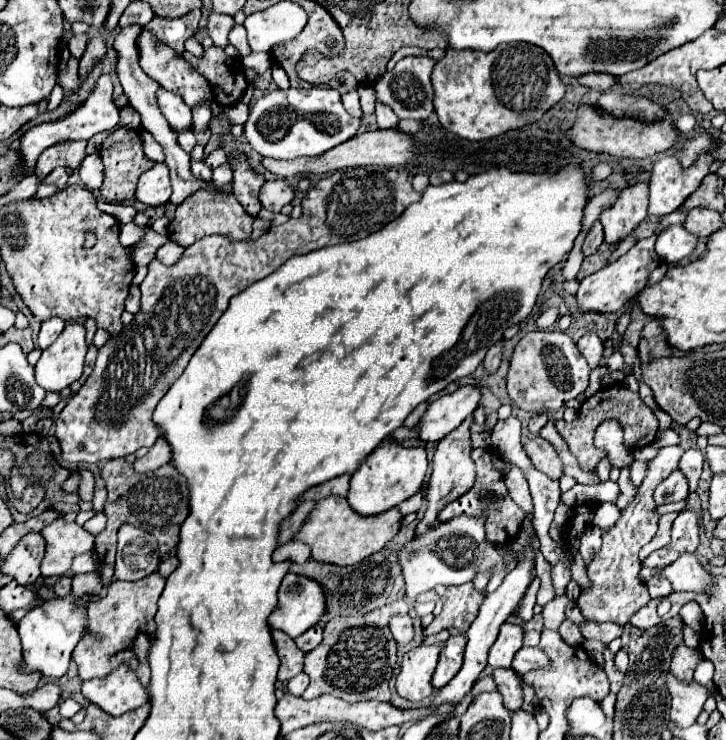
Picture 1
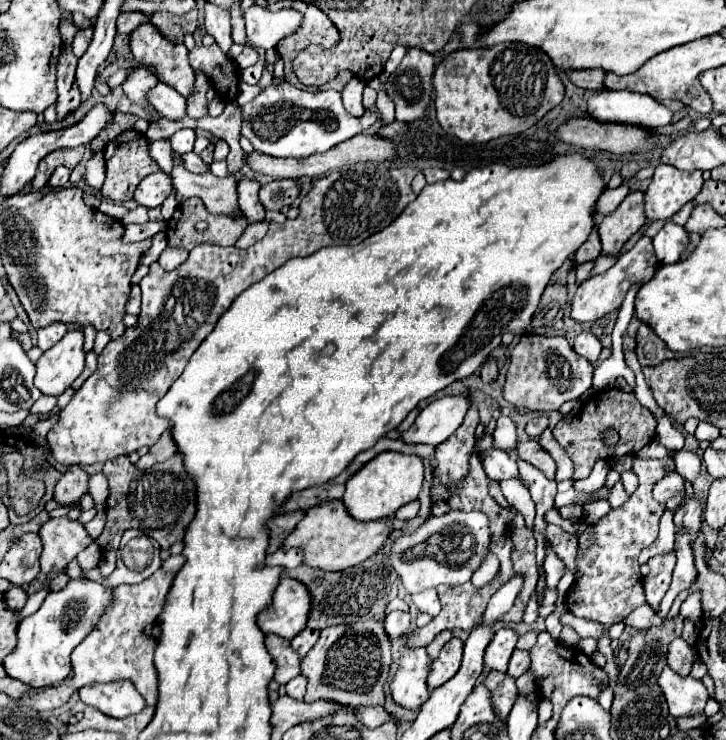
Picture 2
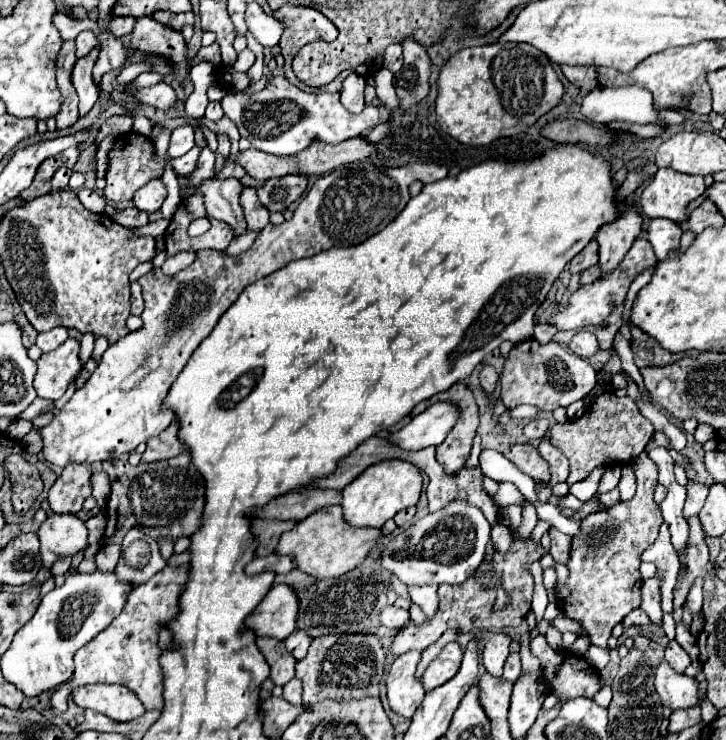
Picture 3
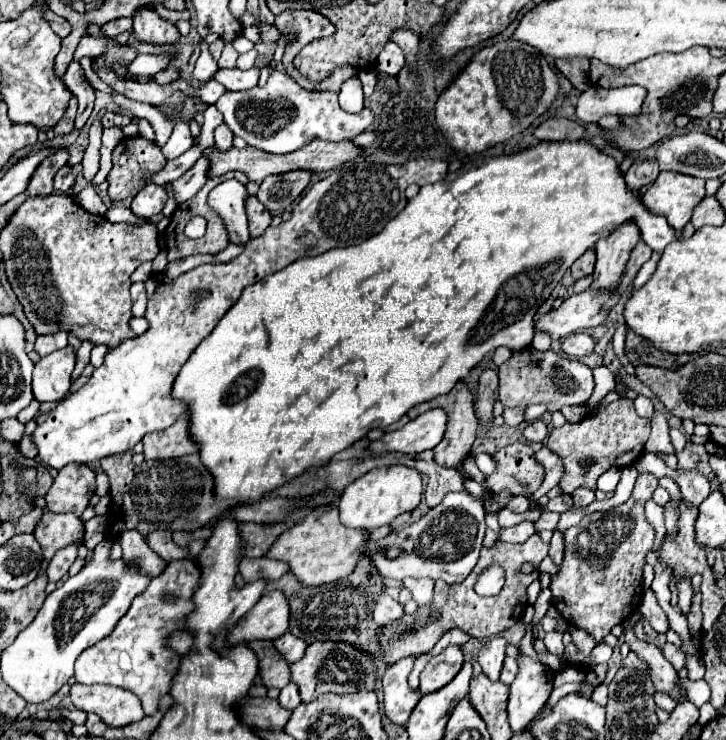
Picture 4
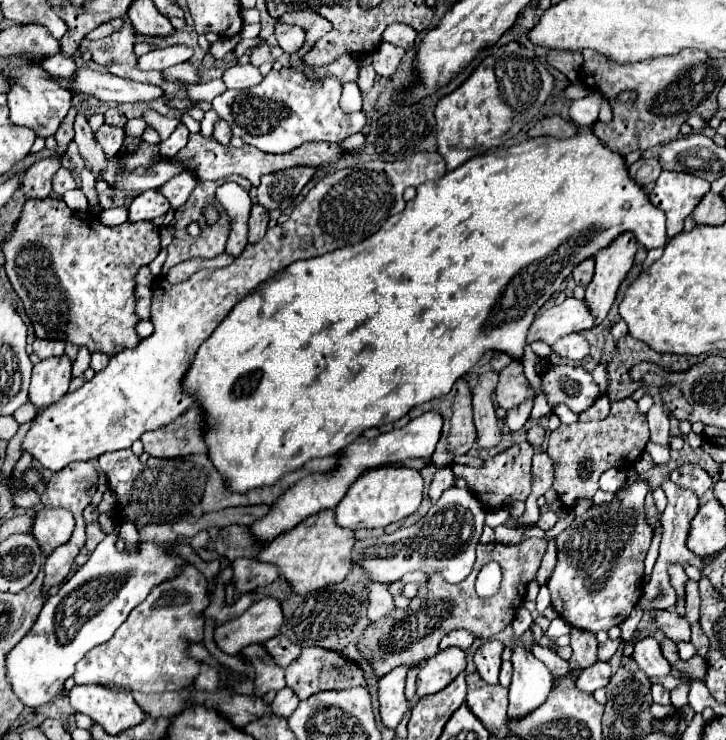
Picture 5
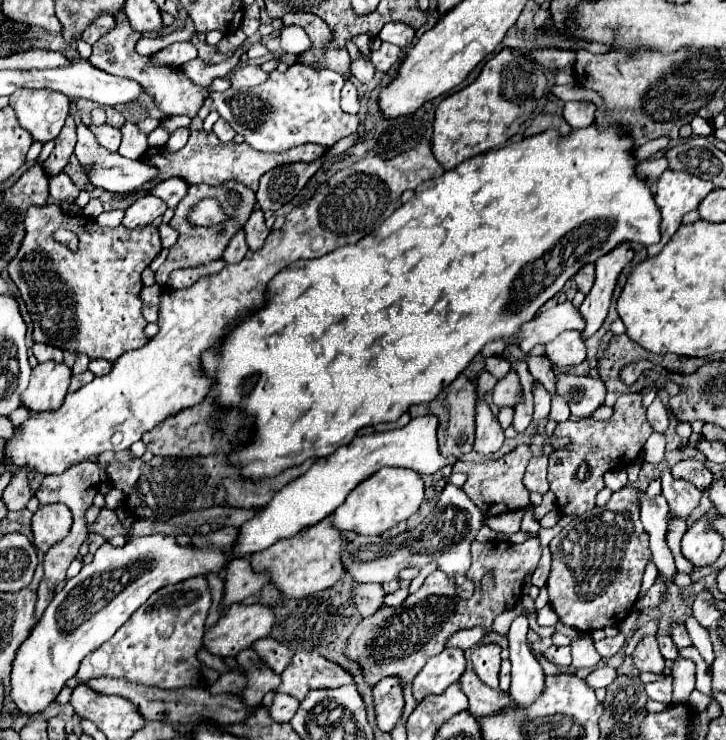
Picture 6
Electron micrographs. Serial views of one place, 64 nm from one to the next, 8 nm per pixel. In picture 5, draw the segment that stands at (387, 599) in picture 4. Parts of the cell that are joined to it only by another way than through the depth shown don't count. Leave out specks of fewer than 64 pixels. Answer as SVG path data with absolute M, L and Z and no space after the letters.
M370 584L368 586L368 618L372 622L380 620L394 608L392 594L388 592L388 586L384 584Z

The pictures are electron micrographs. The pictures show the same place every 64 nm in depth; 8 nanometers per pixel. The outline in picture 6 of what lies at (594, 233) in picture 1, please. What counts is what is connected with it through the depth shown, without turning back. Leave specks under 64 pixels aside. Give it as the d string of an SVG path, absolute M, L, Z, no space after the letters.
M584 266L576 276L574 276L574 280L576 280L576 284L578 284L578 290L582 292L582 294L588 294L590 292L590 288L594 286L594 266Z

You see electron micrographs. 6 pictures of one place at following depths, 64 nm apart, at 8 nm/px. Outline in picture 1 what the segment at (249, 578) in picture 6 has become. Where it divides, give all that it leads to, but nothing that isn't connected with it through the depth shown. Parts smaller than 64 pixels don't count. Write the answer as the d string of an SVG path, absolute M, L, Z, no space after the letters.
M288 542L280 548L274 550L272 554L272 560L274 562L284 562L284 560L290 560L290 562L296 562L296 564L302 564L310 558L310 552L306 548L306 544L300 544L300 542Z

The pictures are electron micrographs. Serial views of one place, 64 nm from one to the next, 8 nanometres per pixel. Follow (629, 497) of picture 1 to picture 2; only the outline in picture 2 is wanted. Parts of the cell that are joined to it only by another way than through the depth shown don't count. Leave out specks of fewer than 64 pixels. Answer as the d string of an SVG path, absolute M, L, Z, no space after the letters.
M618 482L618 484L610 490L610 494L608 494L608 502L610 502L610 506L612 506L612 508L620 508L626 500L628 500L628 494L624 492L622 484Z

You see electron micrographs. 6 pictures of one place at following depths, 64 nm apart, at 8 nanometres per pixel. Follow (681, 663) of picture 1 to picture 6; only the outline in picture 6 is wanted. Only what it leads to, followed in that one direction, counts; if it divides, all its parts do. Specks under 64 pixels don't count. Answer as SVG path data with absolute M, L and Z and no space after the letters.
M656 634L656 638L658 638L658 646L660 646L662 656L664 656L666 660L676 660L678 648L676 648L676 644L672 642L672 638L670 638L668 634Z

